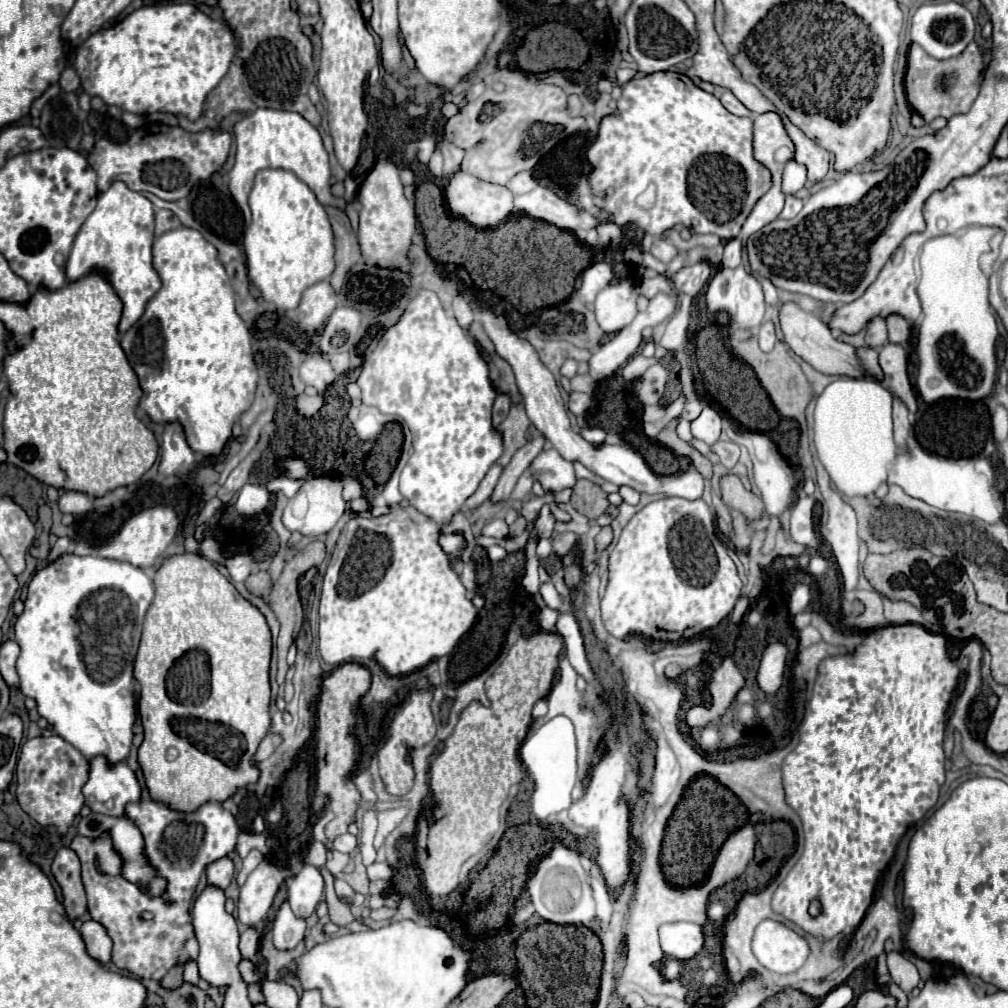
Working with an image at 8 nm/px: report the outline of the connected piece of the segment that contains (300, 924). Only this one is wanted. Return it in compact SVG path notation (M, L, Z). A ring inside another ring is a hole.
M287 901L279 907L277 917L273 921L273 927L269 931L273 943L277 949L291 949L295 947L305 933L305 919L299 919L293 915Z

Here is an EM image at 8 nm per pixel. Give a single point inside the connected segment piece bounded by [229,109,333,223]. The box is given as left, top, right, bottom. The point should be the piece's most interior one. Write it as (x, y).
(273, 138)

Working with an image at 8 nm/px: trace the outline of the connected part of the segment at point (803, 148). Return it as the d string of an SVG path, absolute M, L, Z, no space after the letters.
M781 115L781 117L783 117L783 123L787 125L789 137L795 141L795 161L805 165L809 171L809 183L823 181L831 167L831 153L825 151L823 147L819 147L809 137L805 137L803 131L799 127L795 127L785 115Z

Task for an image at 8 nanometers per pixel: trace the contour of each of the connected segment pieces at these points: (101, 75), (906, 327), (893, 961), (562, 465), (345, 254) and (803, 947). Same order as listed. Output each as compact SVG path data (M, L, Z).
M191 3L151 5L127 15L119 25L97 31L75 53L75 71L81 77L81 87L91 97L101 97L107 105L117 105L123 111L137 115L171 113L185 115L197 121L203 113L207 95L227 75L227 69L237 53L237 37L223 21L213 21Z
M889 315L887 317L887 329L889 329L889 341L891 343L905 343L909 339L911 323L901 315Z
M887 953L887 965L889 965L889 973L891 973L893 981L905 993L911 993L917 987L917 983L919 983L917 967L909 959L905 959L901 953Z
M543 449L529 465L533 481L539 481L545 493L557 493L575 485L575 471L569 461L563 461L555 449Z
M327 207L327 213L335 233L335 265L337 265L331 275L331 285L335 291L339 291L345 281L347 269L351 269L351 265L361 261L361 249L345 211L337 207Z
M765 919L755 931L753 953L765 969L777 975L787 975L805 963L809 947L803 937L783 923Z

